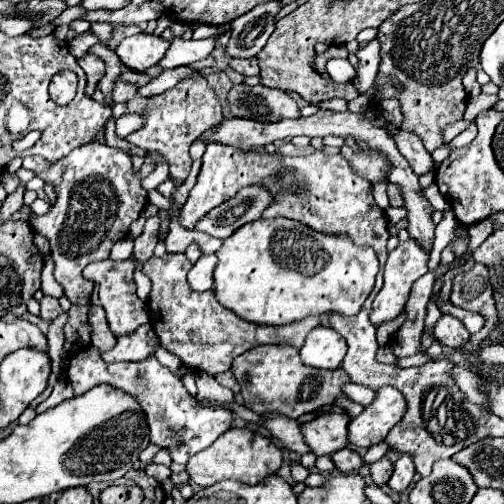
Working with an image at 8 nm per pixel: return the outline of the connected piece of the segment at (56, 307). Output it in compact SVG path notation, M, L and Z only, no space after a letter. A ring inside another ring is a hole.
M44 296L44 298L40 300L40 306L42 306L40 318L44 318L44 320L54 320L54 318L58 318L60 314L64 314L58 298L52 298L52 296Z

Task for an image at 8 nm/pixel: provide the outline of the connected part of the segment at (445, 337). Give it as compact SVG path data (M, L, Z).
M444 314L438 320L438 324L434 328L434 338L438 338L448 348L462 348L470 342L470 334L464 328L464 324L450 314Z

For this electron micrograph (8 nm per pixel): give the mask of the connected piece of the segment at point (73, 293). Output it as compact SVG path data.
M100 142L80 146L56 162L40 156L26 156L22 166L36 172L36 176L40 176L46 184L52 184L58 194L54 208L50 208L48 214L38 216L32 226L50 242L50 252L56 264L54 278L64 288L68 300L72 304L88 306L94 284L84 280L82 270L90 262L106 260L112 244L128 236L130 224L140 216L148 202L148 192L142 188L142 178L154 166L146 162L136 172L130 156L124 150Z

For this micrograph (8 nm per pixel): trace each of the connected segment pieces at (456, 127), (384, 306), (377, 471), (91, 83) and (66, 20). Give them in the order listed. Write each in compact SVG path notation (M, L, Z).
M460 120L460 122L454 122L452 126L446 126L446 128L444 128L444 138L446 138L446 142L450 142L454 136L458 136L462 130L466 130L470 124L472 124L470 120Z
M408 238L406 242L400 242L398 248L394 248L390 254L388 254L388 262L386 262L386 270L384 270L384 286L382 290L378 292L378 296L374 298L374 304L372 304L372 312L370 312L370 318L372 322L376 322L376 326L380 322L386 322L386 320L392 320L396 318L406 302L408 302L408 296L410 296L410 290L412 290L412 284L428 272L428 250L420 246L420 242Z
M384 456L380 462L372 464L370 466L370 476L372 476L372 480L374 480L376 486L380 486L380 488L386 486L388 478L392 476L392 464L390 464L390 460Z
M86 54L84 58L78 60L82 70L86 72L86 78L88 78L88 96L94 92L94 86L98 84L98 80L104 76L106 72L106 64L102 58L98 58L96 54Z
M80 6L68 7L58 18L52 22L53 26L70 25L72 21L80 19L86 12Z

